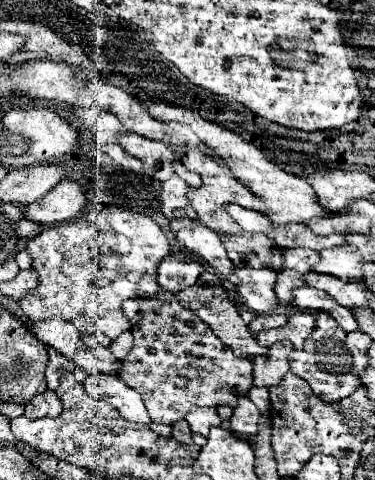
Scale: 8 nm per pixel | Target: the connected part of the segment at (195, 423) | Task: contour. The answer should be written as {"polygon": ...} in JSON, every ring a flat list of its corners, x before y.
{"polygon":[[204,407,192,409,192,411,186,415,186,421,188,421,188,425,190,425,190,429,192,429,194,433,200,433,200,435,204,435,204,437,208,435,210,427,216,427,216,425,222,423,220,417,218,417,218,413,216,413,216,409,204,409]]}

